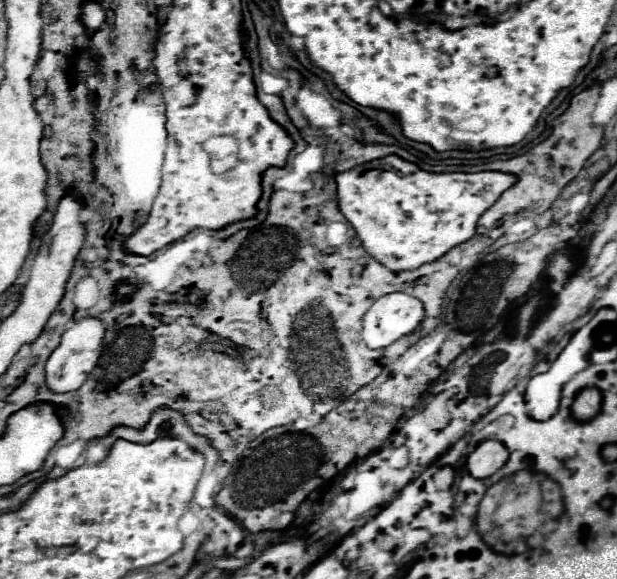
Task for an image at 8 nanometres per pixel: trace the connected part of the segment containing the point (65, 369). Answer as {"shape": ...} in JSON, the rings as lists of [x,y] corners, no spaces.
{"shape":[[[86,317],[78,323],[74,323],[70,329],[62,333],[60,345],[50,353],[46,361],[46,387],[54,393],[68,393],[82,387],[88,373],[98,365],[98,359],[102,355],[102,341],[104,341],[106,327],[98,317]]]}

